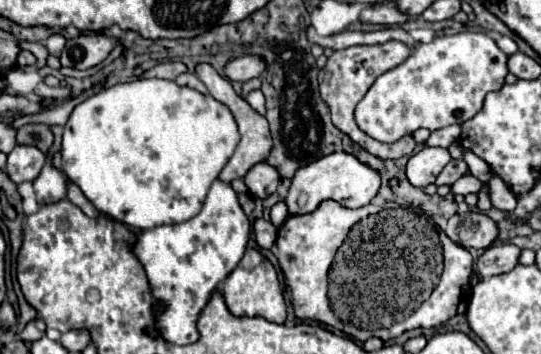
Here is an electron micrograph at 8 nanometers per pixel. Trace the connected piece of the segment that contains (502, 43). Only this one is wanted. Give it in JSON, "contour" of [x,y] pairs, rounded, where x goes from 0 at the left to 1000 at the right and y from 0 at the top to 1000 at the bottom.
{"contour":[[[924,102],[924,107],[917,113],[917,124],[921,124],[921,136],[924,136],[932,153],[939,153],[939,158],[946,158],[946,153],[957,147],[957,124],[954,124],[946,107],[939,107],[939,102]]]}

